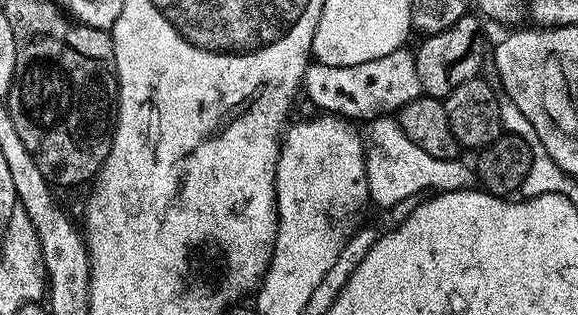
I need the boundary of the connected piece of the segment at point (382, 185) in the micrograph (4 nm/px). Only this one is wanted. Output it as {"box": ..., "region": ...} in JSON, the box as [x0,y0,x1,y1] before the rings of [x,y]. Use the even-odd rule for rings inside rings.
{"box":[365,116,477,205],"region":[[[380,116],[371,124],[371,141],[366,142],[365,149],[367,155],[367,185],[371,188],[370,200],[376,201],[379,205],[399,205],[402,201],[407,201],[410,197],[418,198],[420,195],[435,193],[452,193],[464,187],[471,187],[476,184],[477,174],[470,164],[466,165],[463,159],[453,161],[442,161],[433,159],[433,155],[425,155],[409,135],[400,127],[398,120],[390,119],[388,116]]]}

